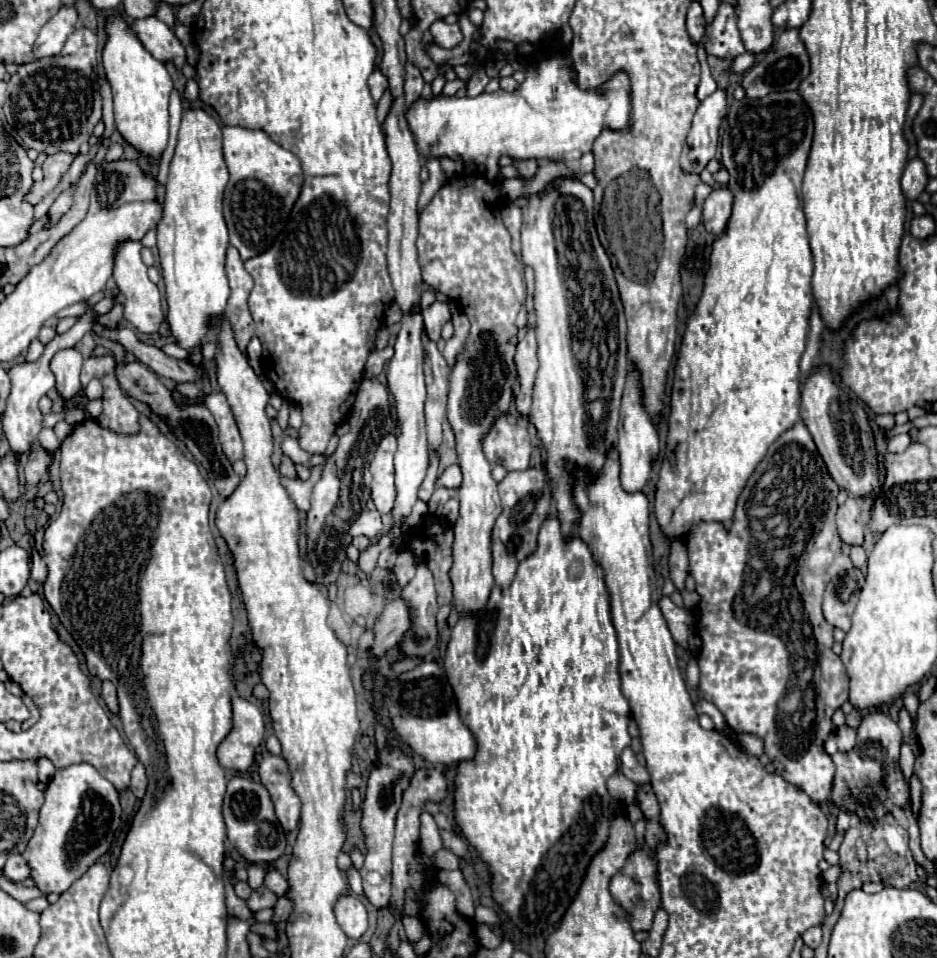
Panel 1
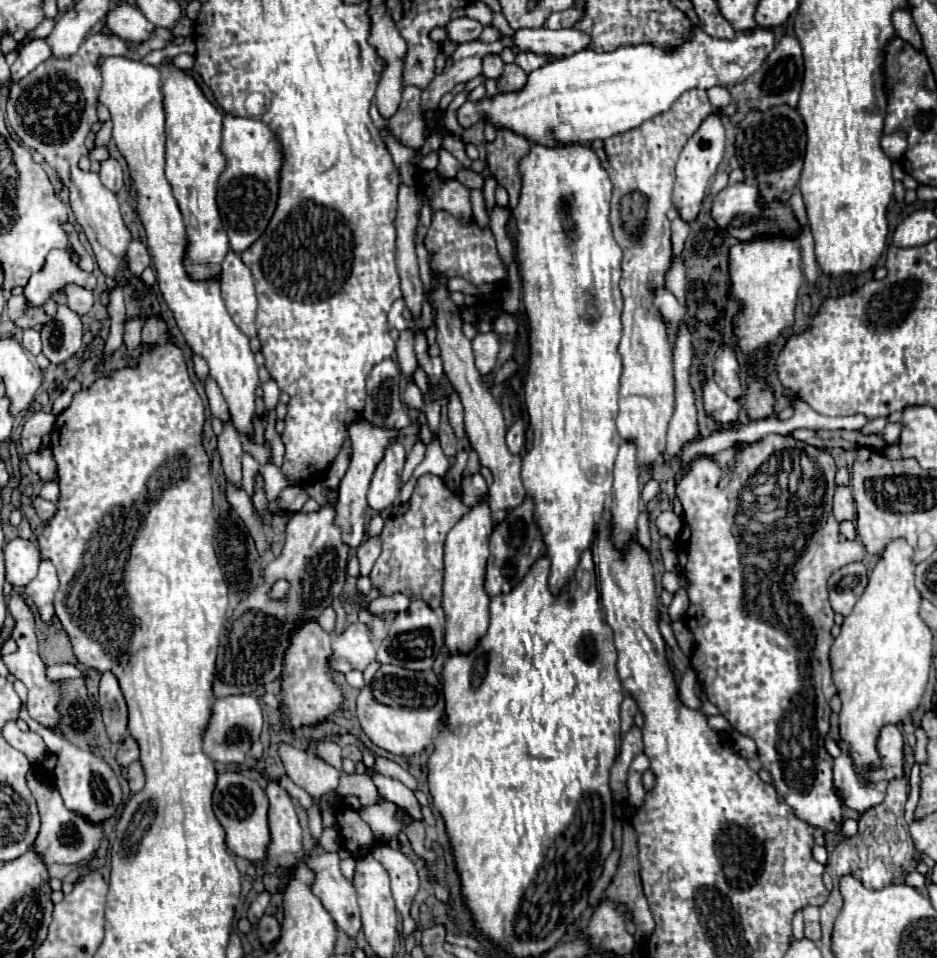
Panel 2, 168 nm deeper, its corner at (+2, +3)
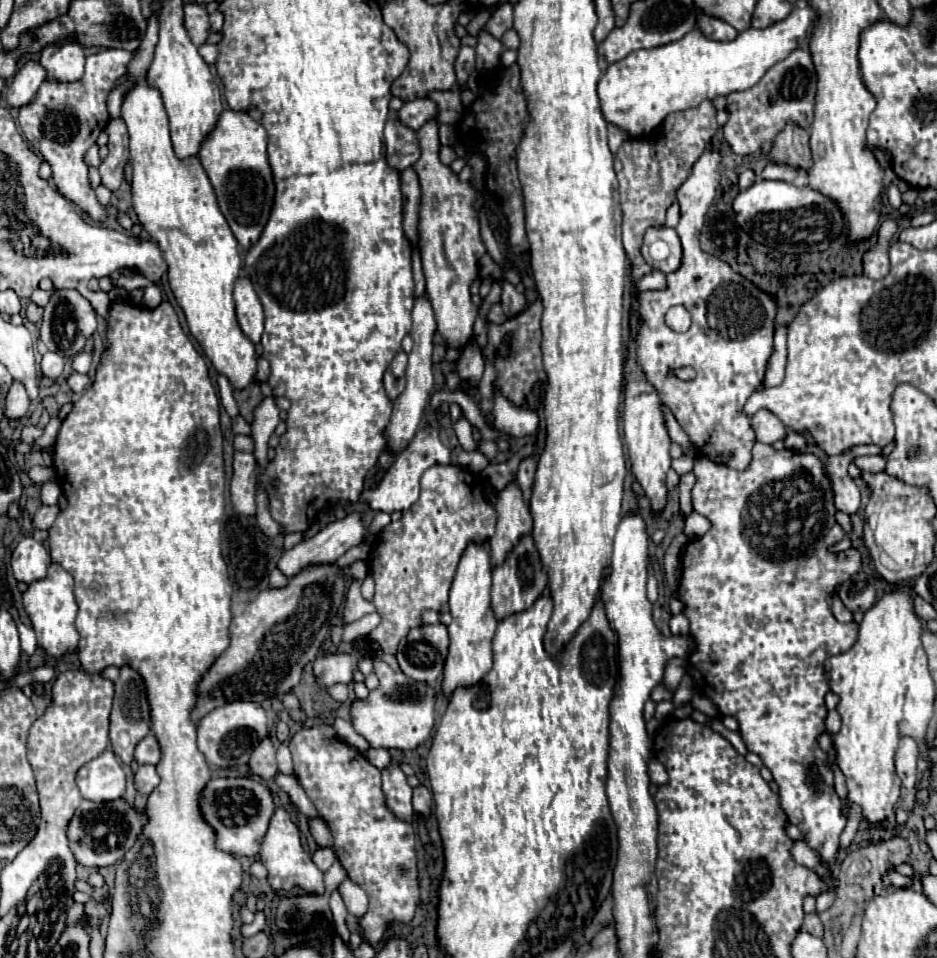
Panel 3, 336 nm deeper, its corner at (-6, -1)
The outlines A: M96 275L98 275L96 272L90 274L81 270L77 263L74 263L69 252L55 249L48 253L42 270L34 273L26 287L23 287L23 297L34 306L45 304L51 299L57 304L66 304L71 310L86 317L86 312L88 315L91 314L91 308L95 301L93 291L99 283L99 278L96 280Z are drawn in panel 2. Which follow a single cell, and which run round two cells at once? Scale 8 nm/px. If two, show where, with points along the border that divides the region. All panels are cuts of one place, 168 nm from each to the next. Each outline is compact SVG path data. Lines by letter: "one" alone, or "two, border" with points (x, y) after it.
A: two, border (92, 291), (79, 284), (66, 284), (57, 290), (51, 298)

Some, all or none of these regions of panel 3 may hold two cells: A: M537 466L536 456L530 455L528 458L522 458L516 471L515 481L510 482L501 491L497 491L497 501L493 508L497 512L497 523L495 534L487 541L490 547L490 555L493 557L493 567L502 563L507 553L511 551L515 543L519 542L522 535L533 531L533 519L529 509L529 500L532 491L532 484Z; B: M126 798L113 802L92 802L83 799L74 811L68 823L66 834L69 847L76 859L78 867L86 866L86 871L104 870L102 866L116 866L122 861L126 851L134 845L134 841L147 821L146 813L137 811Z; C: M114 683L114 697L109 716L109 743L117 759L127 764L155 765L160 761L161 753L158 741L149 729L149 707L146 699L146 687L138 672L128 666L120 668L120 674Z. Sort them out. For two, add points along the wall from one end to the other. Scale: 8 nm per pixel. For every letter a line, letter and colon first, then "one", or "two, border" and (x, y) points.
A: two, border (515, 481), (522, 493), (528, 505)
B: one
C: two, border (149, 733), (134, 747), (132, 753), (134, 763)

